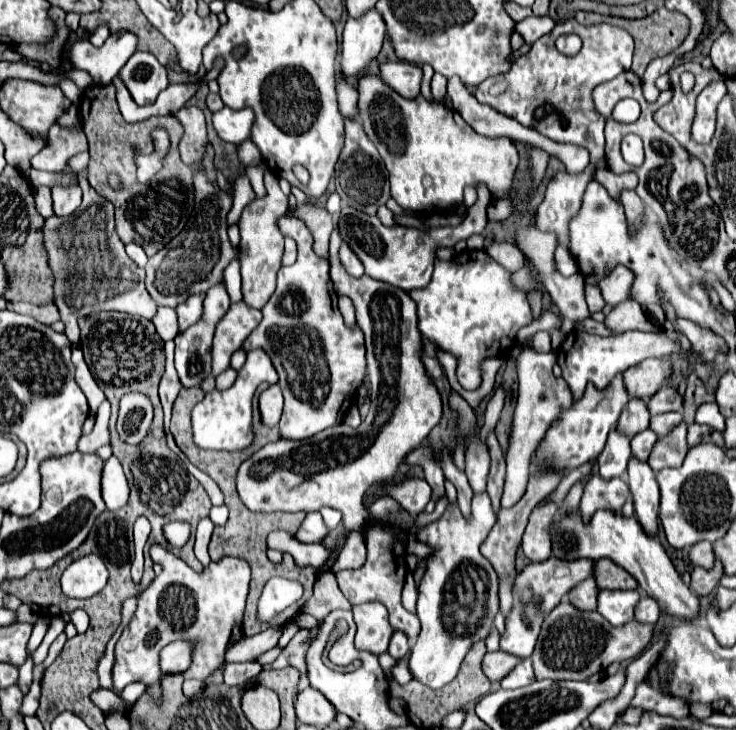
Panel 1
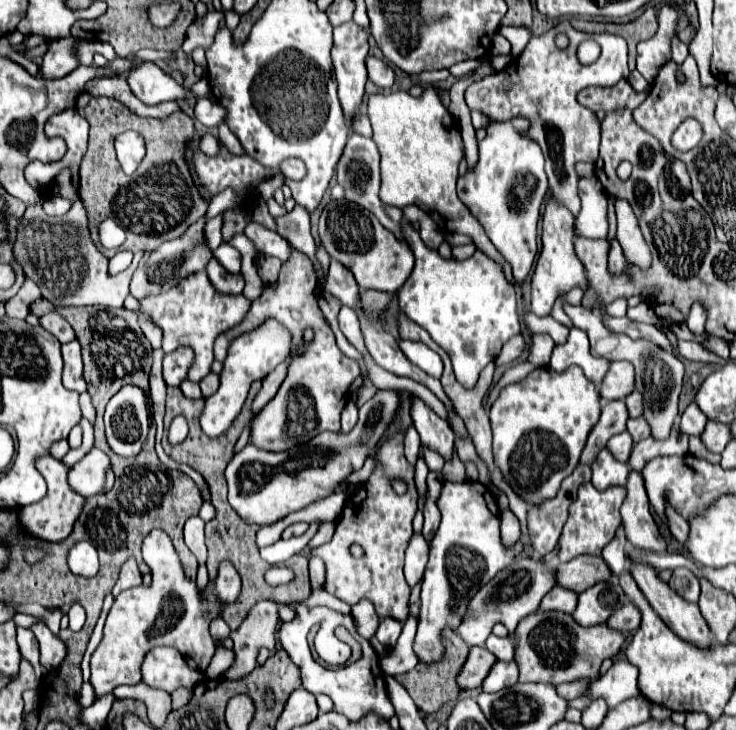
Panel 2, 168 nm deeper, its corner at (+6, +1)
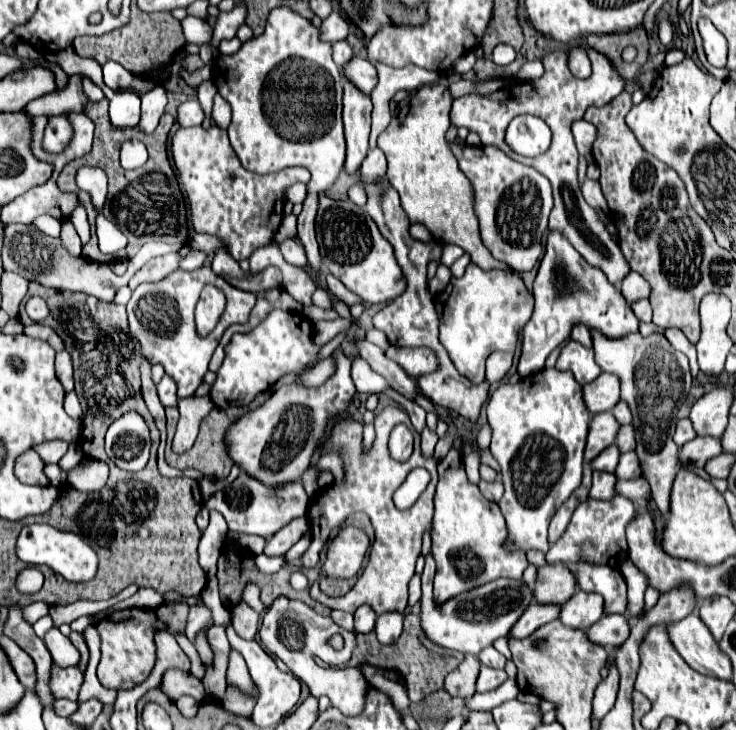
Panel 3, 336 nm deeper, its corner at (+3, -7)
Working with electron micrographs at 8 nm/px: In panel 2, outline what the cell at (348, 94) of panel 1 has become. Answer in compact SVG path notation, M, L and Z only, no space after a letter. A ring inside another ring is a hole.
M355 114L355 116L353 116L351 128L353 128L353 132L357 132L357 134L361 134L361 136L371 136L371 124L369 124L369 120L367 120L365 116L361 116L361 114Z

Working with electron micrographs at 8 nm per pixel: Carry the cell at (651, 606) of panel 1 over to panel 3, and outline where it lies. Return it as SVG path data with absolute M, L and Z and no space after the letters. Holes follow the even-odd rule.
M612 614L608 618L600 618L594 626L590 626L586 636L590 642L594 642L598 646L610 648L610 646L620 646L620 642L624 642L624 638L628 638L628 630L630 630L628 620L624 616Z

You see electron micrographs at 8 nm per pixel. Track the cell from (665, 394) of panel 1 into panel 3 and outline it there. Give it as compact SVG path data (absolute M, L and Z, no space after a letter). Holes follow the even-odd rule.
M618 402L618 404L612 408L612 414L614 414L614 418L616 418L620 424L630 424L630 422L632 422L632 416L628 414L628 406L624 406L624 402Z

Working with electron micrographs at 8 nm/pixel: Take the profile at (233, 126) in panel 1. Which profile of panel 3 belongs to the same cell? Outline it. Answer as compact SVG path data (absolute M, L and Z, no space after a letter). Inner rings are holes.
M186 100L186 102L182 102L182 104L178 106L176 122L178 122L182 128L198 126L198 124L202 124L202 120L204 120L204 112L202 112L198 100Z

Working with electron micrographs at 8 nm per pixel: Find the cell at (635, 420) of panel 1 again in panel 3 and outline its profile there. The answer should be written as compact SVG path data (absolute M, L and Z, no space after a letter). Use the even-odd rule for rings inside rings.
M600 412L600 414L592 416L590 428L588 428L588 448L584 450L586 464L592 462L592 458L596 458L596 454L600 454L600 450L614 444L616 428L620 428L620 424L612 418L612 412Z

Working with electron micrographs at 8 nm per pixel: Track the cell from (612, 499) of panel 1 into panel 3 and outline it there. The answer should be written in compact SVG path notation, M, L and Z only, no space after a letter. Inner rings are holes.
M588 498L582 502L572 520L562 534L562 538L550 546L546 554L546 562L572 562L572 560L590 560L590 562L604 562L606 566L618 568L620 562L628 558L628 544L626 544L626 526L636 518L636 506L628 502L628 498L612 498L612 500L592 500Z

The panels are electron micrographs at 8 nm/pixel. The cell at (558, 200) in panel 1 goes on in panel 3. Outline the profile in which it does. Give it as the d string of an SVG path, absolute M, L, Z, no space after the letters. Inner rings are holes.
M556 230L548 234L546 254L542 258L538 276L534 280L534 314L522 328L522 354L518 360L518 374L524 378L544 368L548 354L570 338L576 324L584 324L590 330L598 330L606 338L622 338L624 334L638 332L640 320L628 306L622 292L608 282L600 268L584 262L574 246Z

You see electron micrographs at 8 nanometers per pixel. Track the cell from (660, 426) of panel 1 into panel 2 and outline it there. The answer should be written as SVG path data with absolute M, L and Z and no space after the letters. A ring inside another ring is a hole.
M639 416L639 418L633 418L627 422L627 432L633 436L635 442L639 442L639 440L645 440L651 436L651 426L643 416Z

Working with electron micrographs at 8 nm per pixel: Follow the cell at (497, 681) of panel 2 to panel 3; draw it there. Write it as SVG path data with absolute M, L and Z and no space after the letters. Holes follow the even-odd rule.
M482 666L478 680L476 680L476 692L488 692L492 688L498 688L504 680L506 680L504 670L492 670L492 668Z

